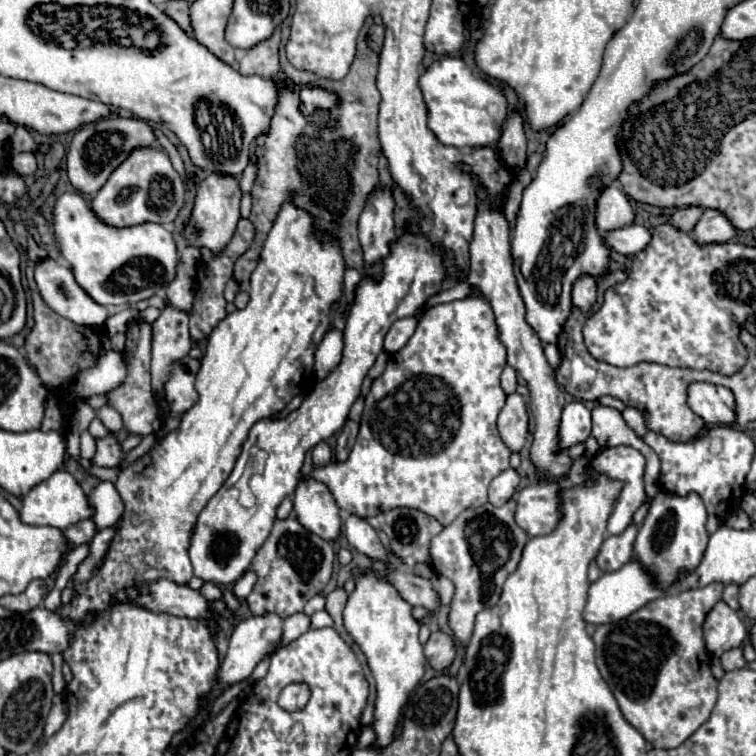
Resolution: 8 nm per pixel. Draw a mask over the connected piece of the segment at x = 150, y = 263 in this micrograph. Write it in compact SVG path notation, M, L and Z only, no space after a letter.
M64 192L54 204L54 216L52 216L52 230L60 244L60 254L70 262L72 274L78 282L78 286L96 302L102 306L120 306L120 304L136 304L140 300L146 300L154 294L158 294L162 288L166 288L174 280L174 270L178 262L176 244L172 240L172 234L164 230L160 224L144 222L136 226L116 228L102 222L96 212L86 204L86 200L79 192Z

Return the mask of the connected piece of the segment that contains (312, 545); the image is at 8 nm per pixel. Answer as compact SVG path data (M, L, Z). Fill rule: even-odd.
M294 516L286 520L276 520L270 536L252 560L252 570L256 572L258 580L250 596L246 598L250 612L254 616L276 614L282 620L302 612L306 602L316 594L322 594L322 590L326 588L332 576L334 558L334 546L320 536L308 532Z

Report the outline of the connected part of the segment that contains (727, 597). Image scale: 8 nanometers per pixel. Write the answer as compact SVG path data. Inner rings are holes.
M728 584L728 586L724 588L722 600L724 600L732 610L740 610L740 604L738 604L738 586L736 586L736 584Z

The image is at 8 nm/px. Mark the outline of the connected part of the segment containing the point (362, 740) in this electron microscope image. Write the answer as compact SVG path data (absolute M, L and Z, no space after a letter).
M372 726L362 728L362 732L360 732L360 736L358 736L358 744L356 744L356 746L358 746L360 750L366 750L366 748L370 748L374 742L376 742L376 734L374 734Z

